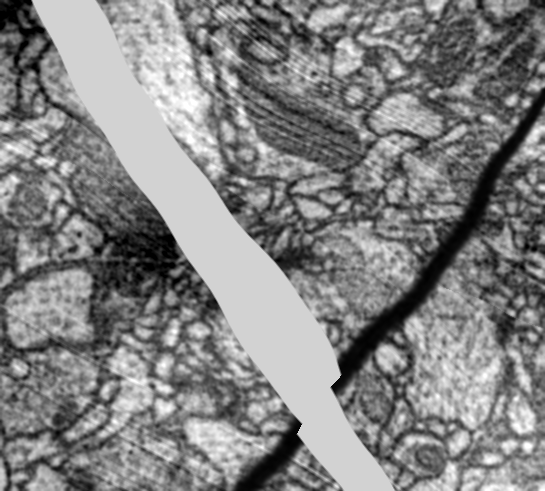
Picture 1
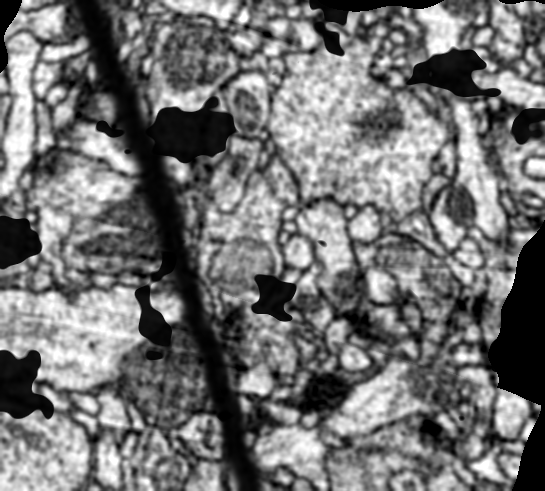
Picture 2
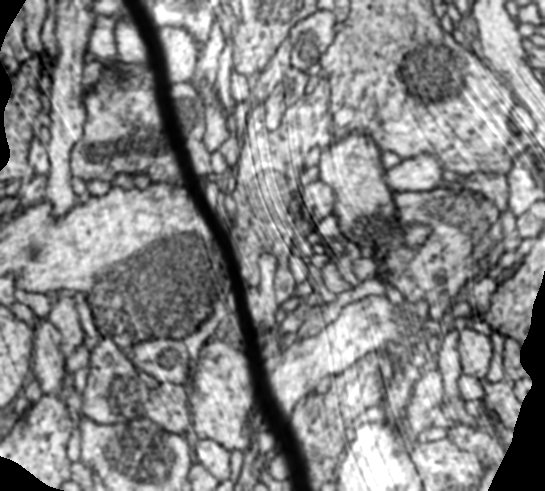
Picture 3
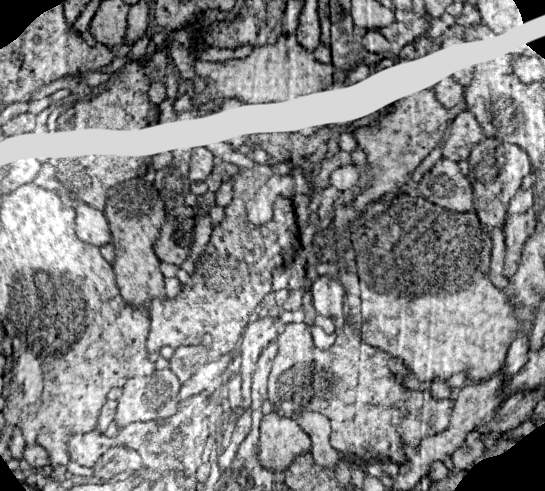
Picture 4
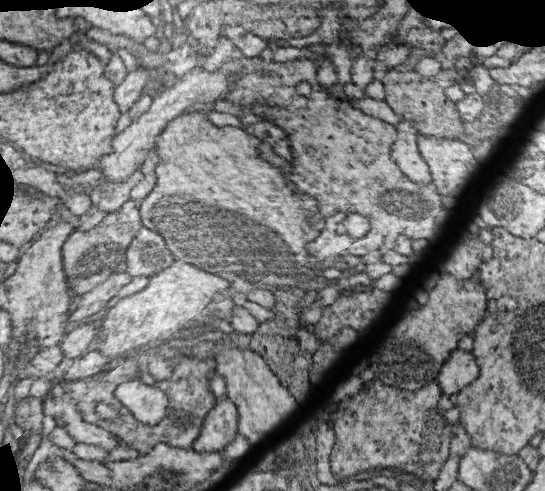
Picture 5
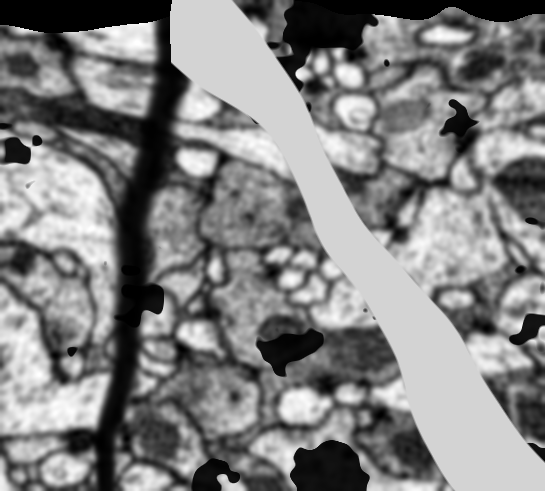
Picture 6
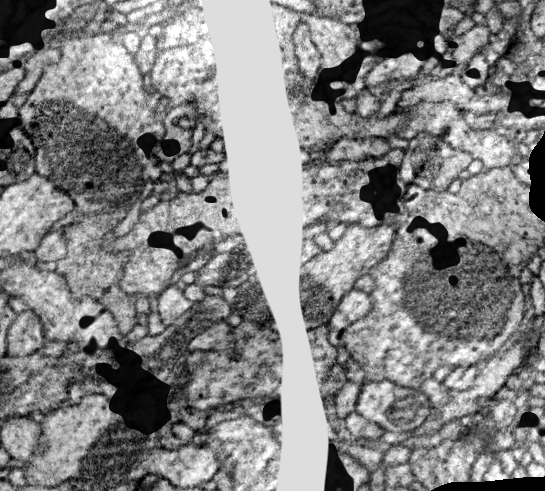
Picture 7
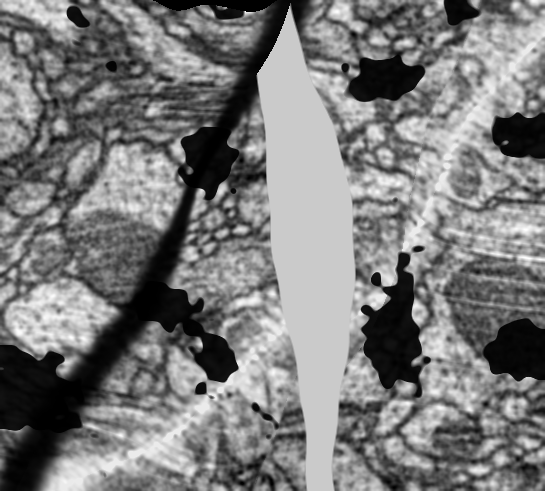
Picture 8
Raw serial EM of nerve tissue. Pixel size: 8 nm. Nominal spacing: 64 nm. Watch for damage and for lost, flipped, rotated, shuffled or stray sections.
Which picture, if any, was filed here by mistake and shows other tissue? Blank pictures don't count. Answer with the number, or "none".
6

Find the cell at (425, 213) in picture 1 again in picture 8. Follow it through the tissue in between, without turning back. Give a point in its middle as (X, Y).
(365, 210)

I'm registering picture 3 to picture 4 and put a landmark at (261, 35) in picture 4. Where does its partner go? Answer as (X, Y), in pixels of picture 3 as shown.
(312, 409)

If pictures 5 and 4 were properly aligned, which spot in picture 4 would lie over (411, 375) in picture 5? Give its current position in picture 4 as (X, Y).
(119, 201)

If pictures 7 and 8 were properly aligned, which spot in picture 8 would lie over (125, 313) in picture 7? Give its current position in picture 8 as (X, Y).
(124, 377)

